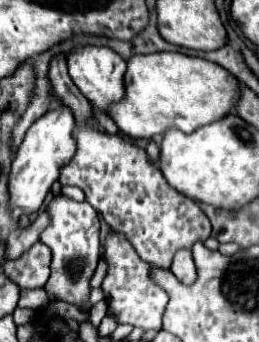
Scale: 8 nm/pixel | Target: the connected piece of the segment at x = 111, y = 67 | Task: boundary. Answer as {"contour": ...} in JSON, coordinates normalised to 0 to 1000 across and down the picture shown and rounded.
{"contour":[[[305,132],[259,161],[259,196],[282,243],[305,254],[305,266],[367,301],[382,319],[405,325],[405,307],[429,295],[459,295],[475,284],[475,213],[483,213],[483,173],[459,167],[429,137],[413,132]]]}

